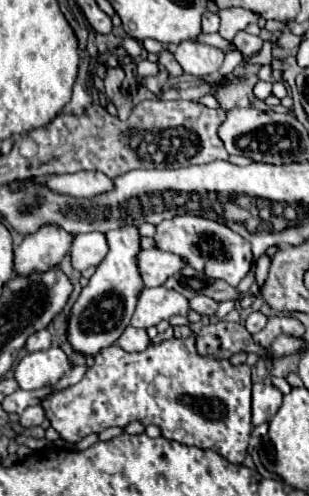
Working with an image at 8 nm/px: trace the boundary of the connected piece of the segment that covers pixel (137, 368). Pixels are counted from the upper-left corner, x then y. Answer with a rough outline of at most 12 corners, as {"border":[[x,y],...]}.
{"border":[[197,335],[99,351],[41,401],[69,443],[137,419],[243,463],[251,369]]}

